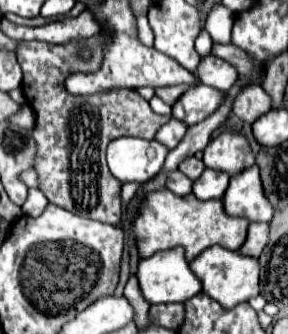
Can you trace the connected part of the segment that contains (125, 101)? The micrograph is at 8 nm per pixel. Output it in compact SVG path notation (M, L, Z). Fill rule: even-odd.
M93 35L85 39L83 43L63 43L63 45L53 45L53 43L43 43L43 41L19 41L17 43L17 59L23 69L23 95L31 109L35 111L35 129L33 129L33 139L37 143L37 153L35 153L35 173L39 179L39 189L45 193L49 203L55 203L63 209L69 209L75 215L89 217L101 223L115 225L121 219L121 185L113 175L109 175L107 161L105 161L105 149L107 145L125 135L153 135L151 125L163 125L165 117L157 115L149 103L135 91L115 91L107 95L71 95L65 89L65 79L75 71L95 72L103 60L101 51L101 35ZM81 47L89 47L93 58L81 66L79 53Z

